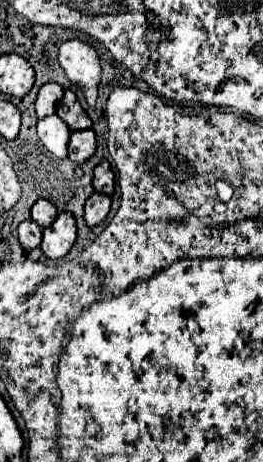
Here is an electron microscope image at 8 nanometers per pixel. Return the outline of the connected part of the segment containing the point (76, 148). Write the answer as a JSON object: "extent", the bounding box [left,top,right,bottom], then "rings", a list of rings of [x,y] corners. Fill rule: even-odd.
{"extent":[69,129,95,163],"rings":[[[91,129],[73,131],[69,143],[69,159],[83,163],[95,153],[95,133]]]}

